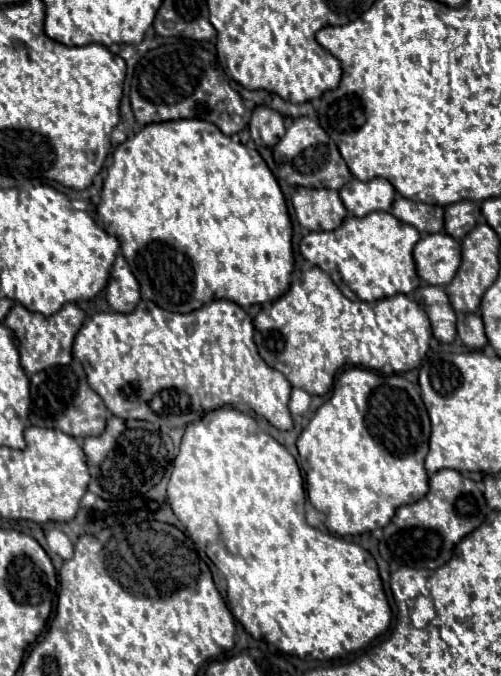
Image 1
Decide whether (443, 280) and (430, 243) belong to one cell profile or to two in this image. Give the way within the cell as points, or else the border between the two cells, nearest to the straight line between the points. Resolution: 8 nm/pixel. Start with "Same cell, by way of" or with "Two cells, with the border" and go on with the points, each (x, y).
Same cell, by way of (437, 280), (417, 253)

